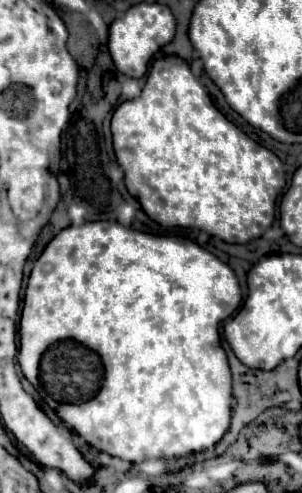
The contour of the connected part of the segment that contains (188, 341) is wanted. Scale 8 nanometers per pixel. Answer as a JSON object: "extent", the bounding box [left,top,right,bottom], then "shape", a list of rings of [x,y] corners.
{"extent":[19,222,241,462],"shape":[[[86,222],[80,226],[69,226],[61,230],[37,258],[23,298],[23,312],[19,322],[19,366],[25,378],[35,386],[47,404],[53,404],[59,418],[91,446],[111,456],[129,462],[141,460],[169,460],[195,452],[203,452],[215,446],[231,424],[231,370],[227,354],[221,346],[219,324],[227,320],[241,304],[241,288],[235,272],[211,252],[199,244],[177,236],[153,236],[133,228],[125,228],[117,222]]]}

